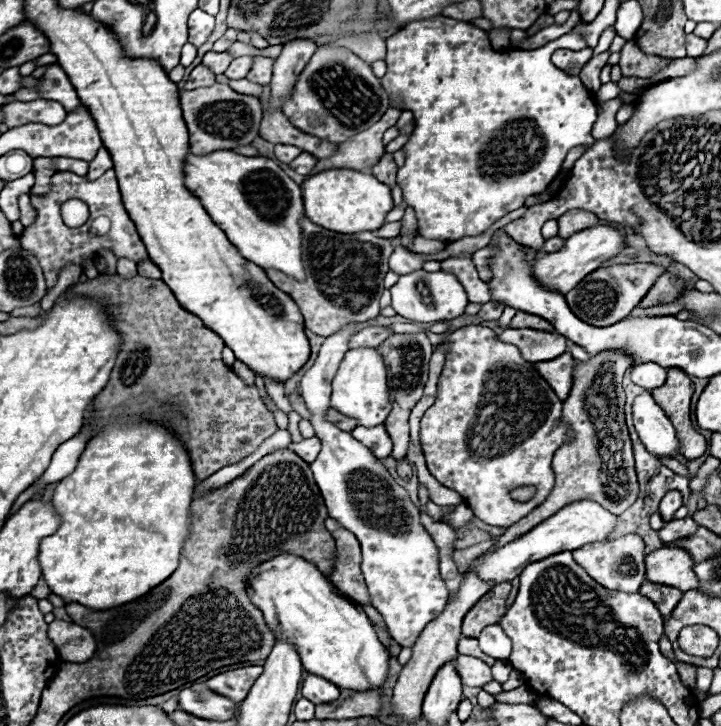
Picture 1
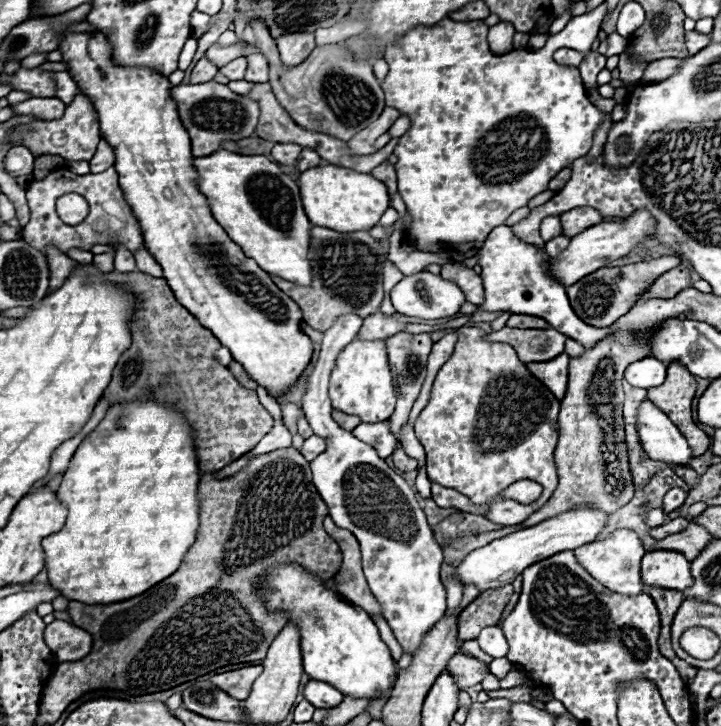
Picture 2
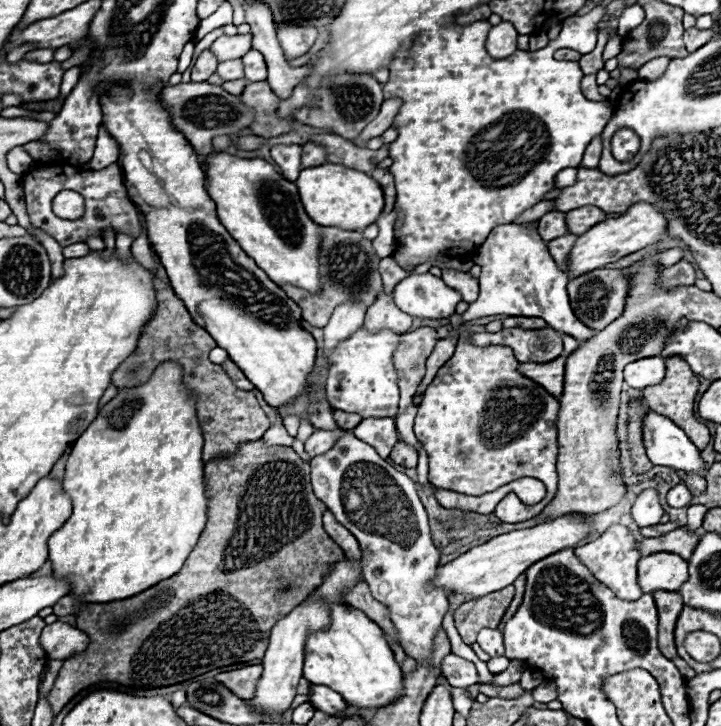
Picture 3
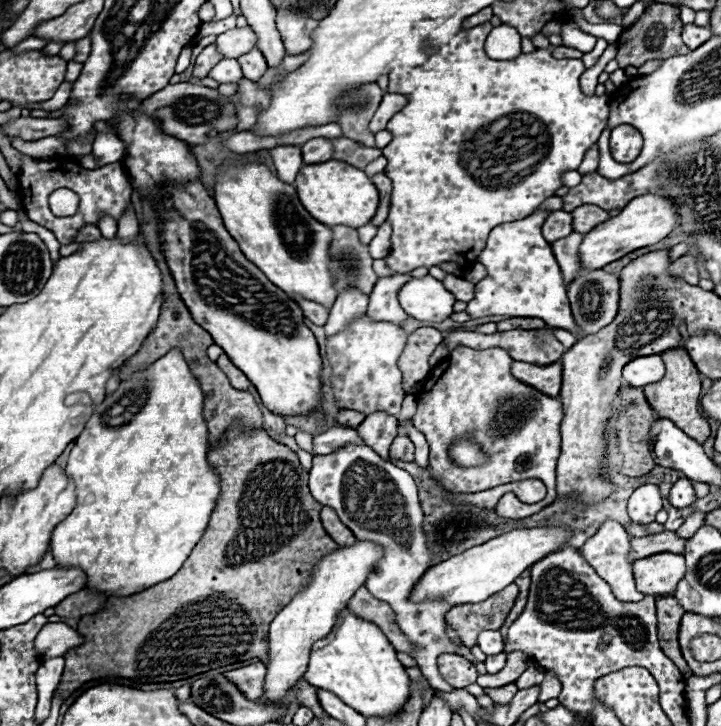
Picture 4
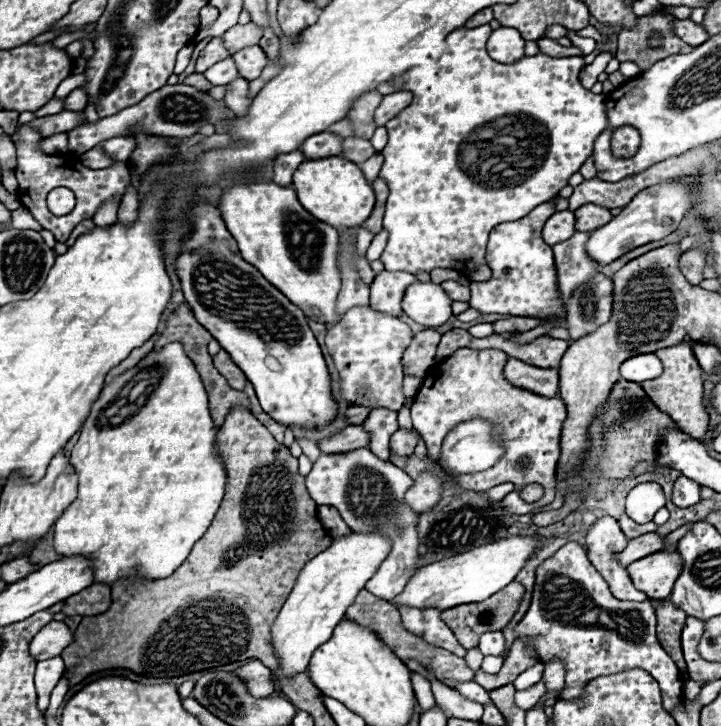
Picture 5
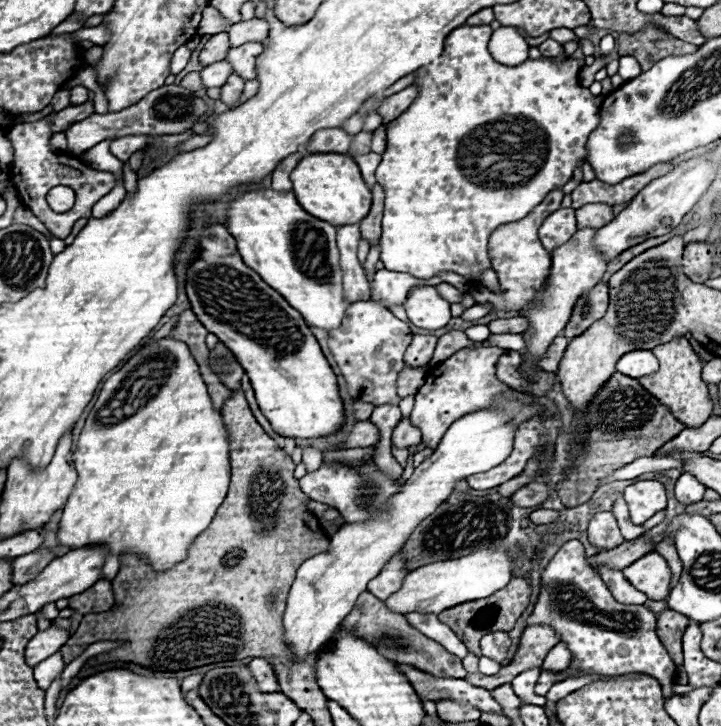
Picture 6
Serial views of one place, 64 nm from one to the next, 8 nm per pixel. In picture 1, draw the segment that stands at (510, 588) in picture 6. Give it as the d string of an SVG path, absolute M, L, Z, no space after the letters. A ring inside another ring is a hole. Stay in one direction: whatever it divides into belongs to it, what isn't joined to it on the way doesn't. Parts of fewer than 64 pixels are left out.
M498 584L490 592L486 592L476 606L466 612L462 620L462 636L468 638L478 638L482 628L490 624L498 624L502 614L506 612L506 598L510 594L510 584Z

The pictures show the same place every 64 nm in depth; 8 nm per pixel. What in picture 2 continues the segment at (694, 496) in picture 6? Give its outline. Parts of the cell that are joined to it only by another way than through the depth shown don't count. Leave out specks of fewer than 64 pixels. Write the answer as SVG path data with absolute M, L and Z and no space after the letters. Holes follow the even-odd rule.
M672 488L672 490L664 496L664 504L662 504L664 512L668 514L668 512L680 508L680 506L686 502L686 496L688 496L688 494L686 494L682 488Z

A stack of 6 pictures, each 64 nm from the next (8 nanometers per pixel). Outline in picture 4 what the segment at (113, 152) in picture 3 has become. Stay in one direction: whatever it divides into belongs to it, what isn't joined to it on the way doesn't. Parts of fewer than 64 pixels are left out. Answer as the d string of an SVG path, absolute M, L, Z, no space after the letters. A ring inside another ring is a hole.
M98 120L94 128L100 132L100 136L92 144L98 164L104 166L104 164L110 164L110 162L124 160L124 156L126 156L126 142L122 142L118 136L114 136L114 134L105 130L106 125L104 121Z

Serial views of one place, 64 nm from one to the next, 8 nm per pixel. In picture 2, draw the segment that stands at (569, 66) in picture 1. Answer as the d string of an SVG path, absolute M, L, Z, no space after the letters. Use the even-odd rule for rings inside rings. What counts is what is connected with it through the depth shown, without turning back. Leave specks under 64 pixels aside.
M560 48L560 50L554 52L554 60L558 64L566 64L566 66L580 66L584 56L586 56L584 52L576 52L576 50L570 50L570 48Z

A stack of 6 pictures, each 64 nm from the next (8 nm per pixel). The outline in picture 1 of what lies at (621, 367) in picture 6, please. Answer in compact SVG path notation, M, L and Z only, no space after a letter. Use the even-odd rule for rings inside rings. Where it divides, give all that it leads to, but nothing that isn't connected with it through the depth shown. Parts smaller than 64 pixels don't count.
M656 362L636 364L636 366L632 366L630 380L632 380L634 384L642 386L644 390L660 388L660 384L664 384L664 380L666 380L666 368L662 368L662 366L656 364Z

